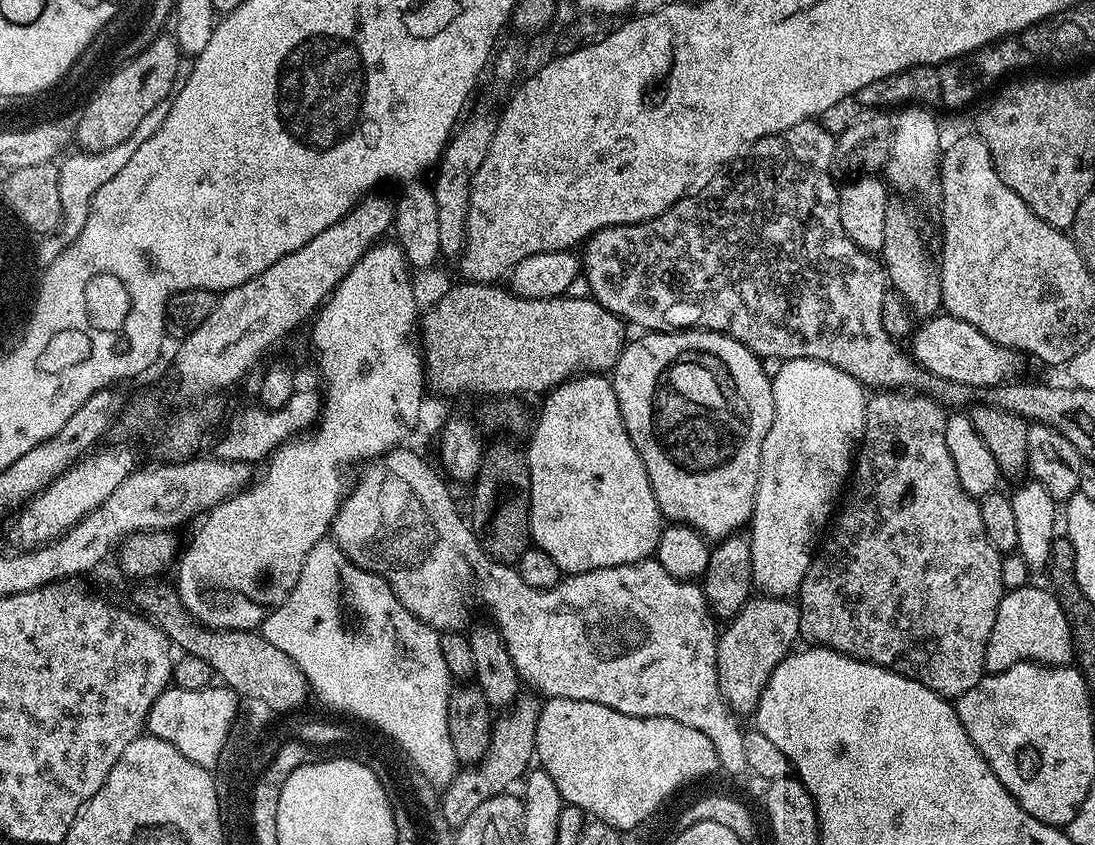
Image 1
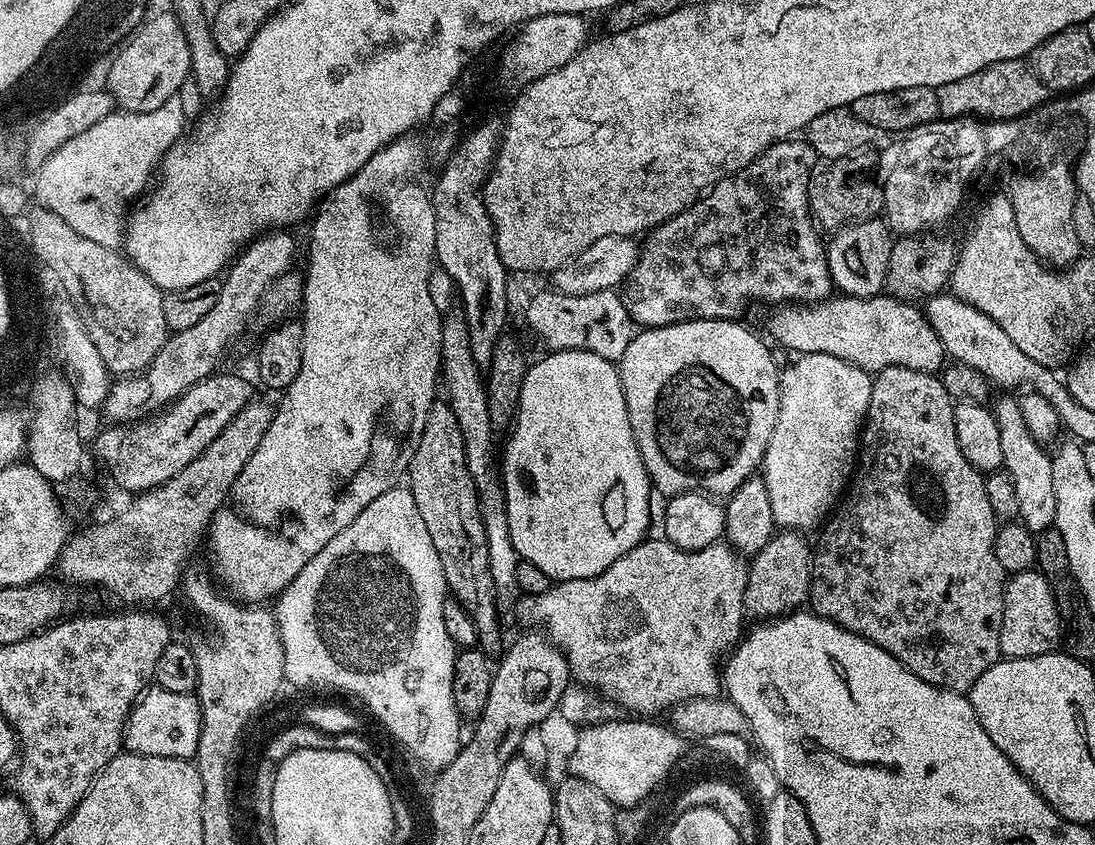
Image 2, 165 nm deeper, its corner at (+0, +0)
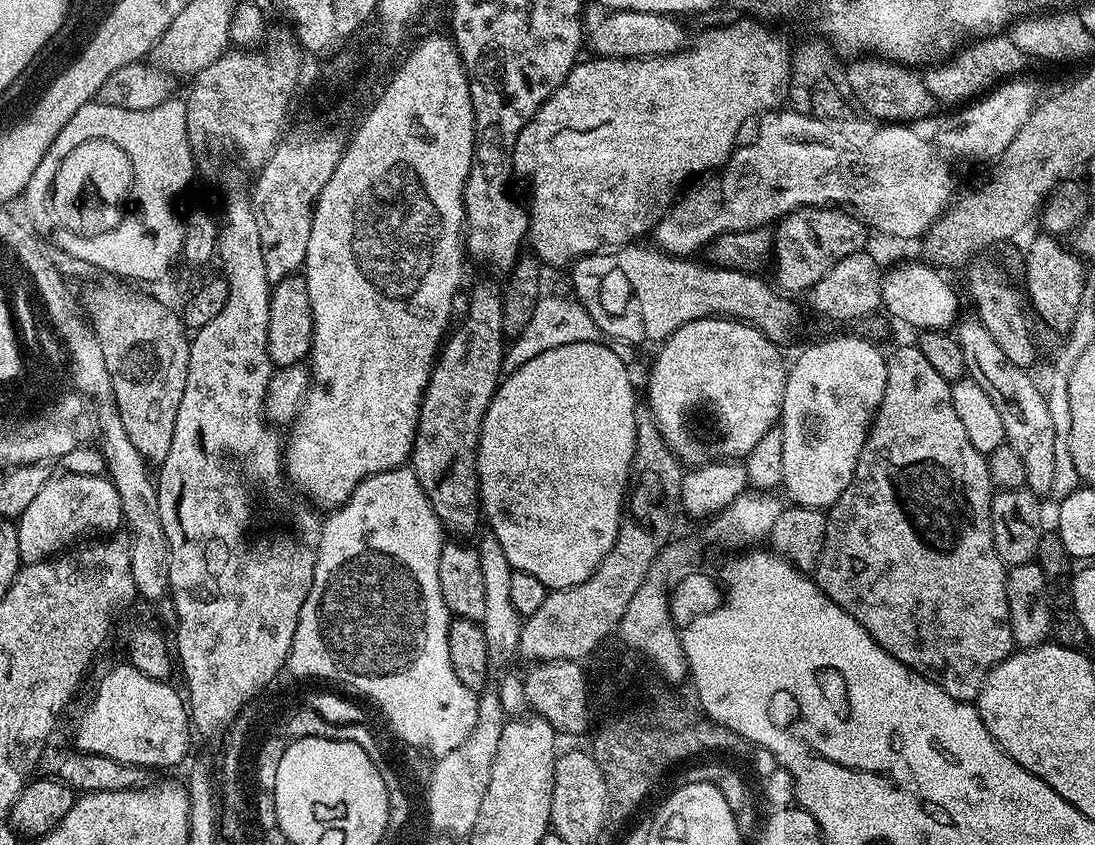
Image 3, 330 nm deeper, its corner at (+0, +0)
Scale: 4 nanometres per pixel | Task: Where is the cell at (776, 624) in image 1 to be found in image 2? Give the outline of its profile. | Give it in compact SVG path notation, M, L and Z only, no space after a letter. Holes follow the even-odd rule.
M780 530L762 546L756 556L751 557L748 564L748 581L744 591L744 611L749 617L757 616L757 621L764 622L769 618L783 618L799 609L800 604L809 599L812 590L812 558L814 548L811 543L803 540L801 533L796 530Z

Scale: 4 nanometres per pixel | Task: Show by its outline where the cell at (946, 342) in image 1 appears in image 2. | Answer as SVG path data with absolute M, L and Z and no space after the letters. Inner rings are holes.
M881 294L861 298L841 295L840 300L829 298L801 306L793 302L775 309L772 316L772 336L784 348L796 352L792 354L830 354L854 368L862 368L869 374L875 374L890 366L906 366L919 372L939 373L946 364L946 353L934 326L915 303L901 302L895 296Z

